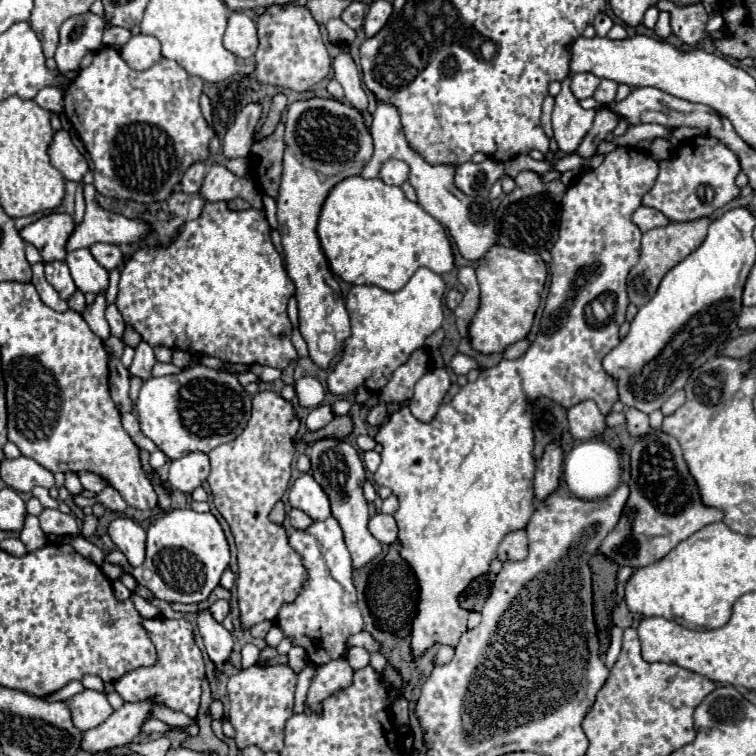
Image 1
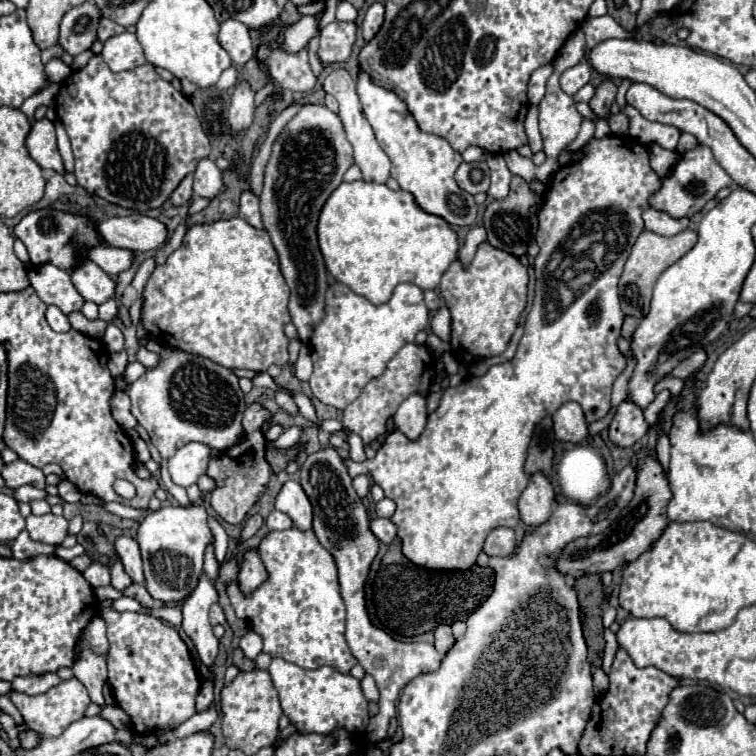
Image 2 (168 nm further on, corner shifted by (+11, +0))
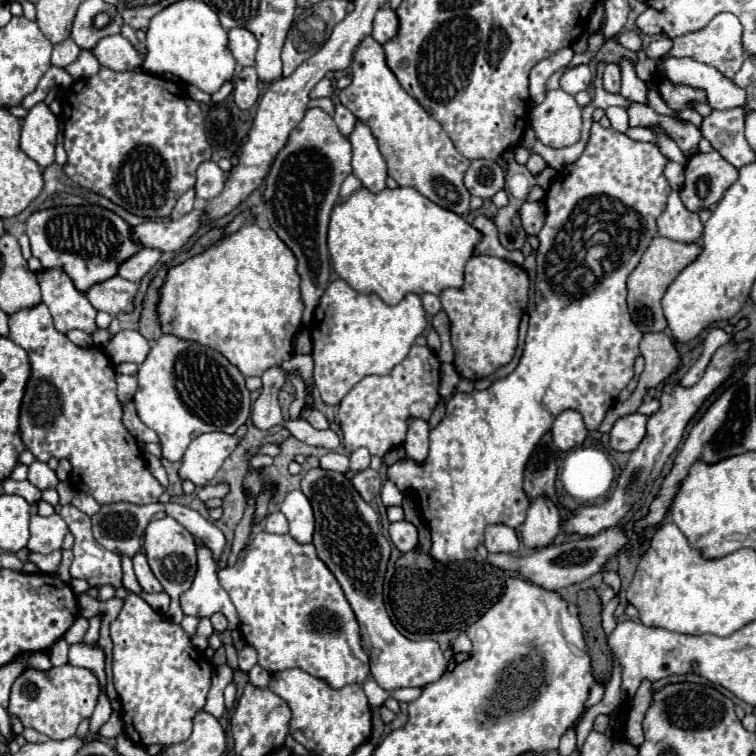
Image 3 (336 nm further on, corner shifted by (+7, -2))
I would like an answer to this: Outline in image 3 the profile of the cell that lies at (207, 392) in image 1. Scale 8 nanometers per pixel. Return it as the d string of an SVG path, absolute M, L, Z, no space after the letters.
M161 335L139 367L139 389L133 397L139 419L157 433L163 459L179 461L195 437L211 431L235 435L251 415L245 377L221 353L173 335Z

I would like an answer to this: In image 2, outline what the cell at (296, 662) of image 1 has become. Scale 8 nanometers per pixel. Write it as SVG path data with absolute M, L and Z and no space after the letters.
M273 659L269 673L279 693L283 713L297 727L297 733L329 735L335 729L347 729L349 733L361 733L367 729L367 699L353 675L339 673L331 667L307 671L293 663L287 663L285 659Z

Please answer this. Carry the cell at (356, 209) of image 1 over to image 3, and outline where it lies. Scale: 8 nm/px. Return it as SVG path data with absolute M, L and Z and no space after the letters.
M365 187L353 191L347 201L339 201L333 207L327 237L335 273L355 291L379 295L385 305L397 305L407 293L439 295L447 287L461 287L463 267L479 241L481 233L477 233L477 229L473 229L463 217L431 203L413 187L383 189L379 193L371 193Z

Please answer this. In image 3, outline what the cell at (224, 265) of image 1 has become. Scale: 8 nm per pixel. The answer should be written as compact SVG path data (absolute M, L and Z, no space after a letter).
M247 223L231 235L223 235L199 255L167 269L155 307L161 331L219 351L245 377L261 377L267 369L279 367L293 357L293 337L301 329L303 315L295 267L297 261L291 249L277 233L273 233L273 229L261 229L257 223Z

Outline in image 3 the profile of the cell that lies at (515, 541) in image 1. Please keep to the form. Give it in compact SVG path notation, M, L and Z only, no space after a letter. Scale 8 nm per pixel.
M489 525L485 529L485 547L489 553L515 553L519 549L515 529L505 525Z

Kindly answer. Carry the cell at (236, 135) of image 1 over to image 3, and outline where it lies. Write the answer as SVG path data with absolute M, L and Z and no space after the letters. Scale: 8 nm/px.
M243 67L241 73L233 79L233 97L235 105L243 111L251 109L259 99L259 77L255 67Z

